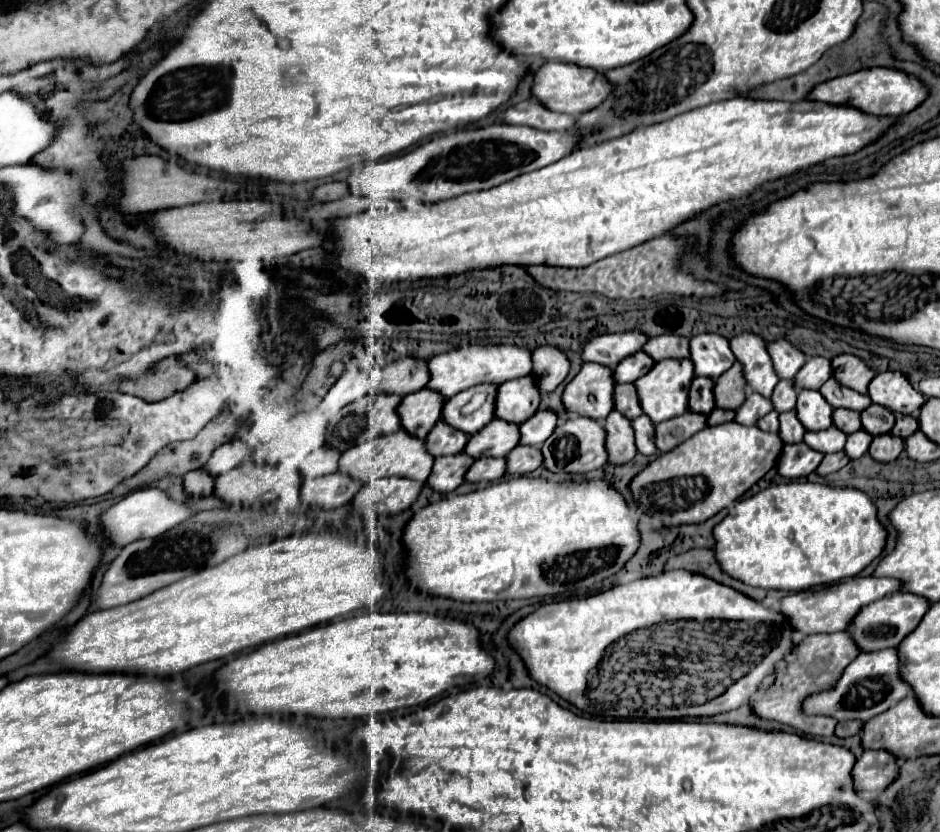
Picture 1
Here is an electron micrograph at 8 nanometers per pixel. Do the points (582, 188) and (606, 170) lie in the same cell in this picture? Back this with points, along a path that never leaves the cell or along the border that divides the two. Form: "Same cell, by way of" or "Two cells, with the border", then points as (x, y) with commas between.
Same cell, by way of (594, 181)

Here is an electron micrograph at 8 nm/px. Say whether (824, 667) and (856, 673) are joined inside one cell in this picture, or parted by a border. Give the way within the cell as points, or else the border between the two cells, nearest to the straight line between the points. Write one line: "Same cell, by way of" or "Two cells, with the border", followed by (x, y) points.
Two cells, with the border (805, 702), (812, 695), (833, 690), (837, 682), (840, 681), (845, 668), (848, 668), (849, 664), (852, 664), (853, 660), (862, 651)

